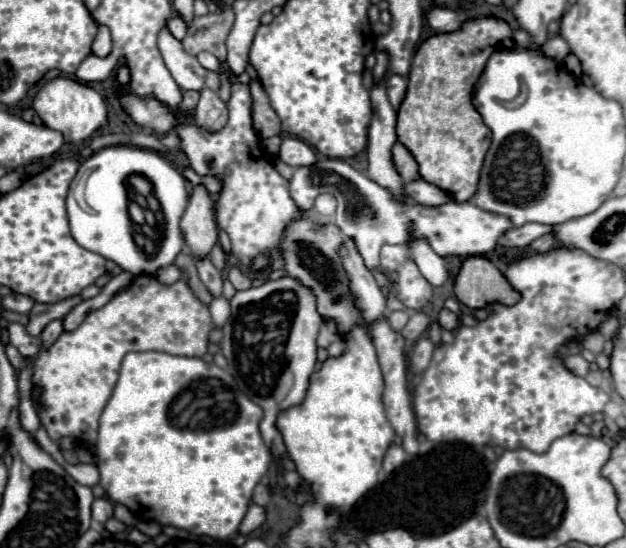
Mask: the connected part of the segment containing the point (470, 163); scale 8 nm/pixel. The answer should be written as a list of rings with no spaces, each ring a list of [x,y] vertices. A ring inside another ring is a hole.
[[[476,17],[462,23],[458,31],[438,33],[428,37],[416,51],[408,75],[408,91],[398,109],[398,141],[408,147],[420,165],[420,177],[440,189],[448,191],[454,201],[468,201],[476,193],[484,155],[492,141],[492,131],[482,121],[482,115],[472,105],[472,89],[482,75],[488,57],[500,49],[516,49],[512,43],[512,29],[506,21],[496,17]]]

